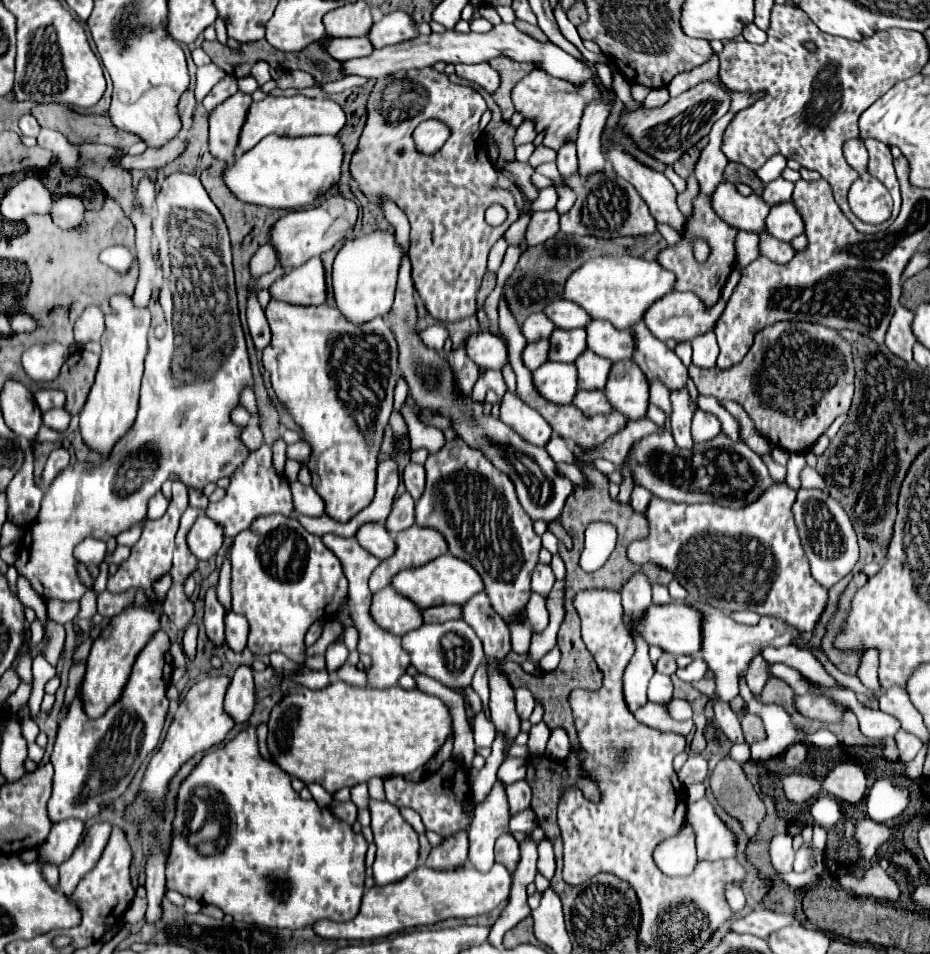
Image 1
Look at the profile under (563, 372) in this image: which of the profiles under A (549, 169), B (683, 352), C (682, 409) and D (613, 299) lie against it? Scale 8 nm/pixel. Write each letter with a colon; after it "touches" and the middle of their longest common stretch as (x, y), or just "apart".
A: apart
B: apart
C: apart
D: apart

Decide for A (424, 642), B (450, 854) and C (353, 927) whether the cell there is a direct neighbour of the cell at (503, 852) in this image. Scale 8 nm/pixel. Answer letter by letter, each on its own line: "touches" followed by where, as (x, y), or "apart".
A: apart
B: apart
C: touches (505, 866)

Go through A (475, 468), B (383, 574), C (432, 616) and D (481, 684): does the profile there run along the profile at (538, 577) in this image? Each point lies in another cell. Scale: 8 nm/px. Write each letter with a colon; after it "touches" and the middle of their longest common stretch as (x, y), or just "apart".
A: touches (531, 574)
B: apart
C: apart
D: apart

